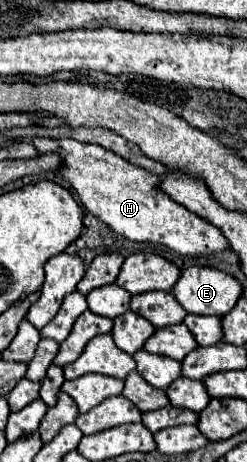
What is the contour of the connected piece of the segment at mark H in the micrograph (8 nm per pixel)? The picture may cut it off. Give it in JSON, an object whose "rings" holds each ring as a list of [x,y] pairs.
{"rings":[[[32,139],[38,155],[56,153],[60,155],[60,173],[72,189],[80,195],[82,205],[104,221],[118,235],[128,237],[130,241],[152,241],[162,243],[174,249],[180,255],[210,255],[216,251],[228,251],[228,241],[206,219],[190,213],[186,207],[172,201],[162,189],[158,189],[158,177],[130,165],[116,153],[102,149],[100,145],[88,145],[74,139]]]}

